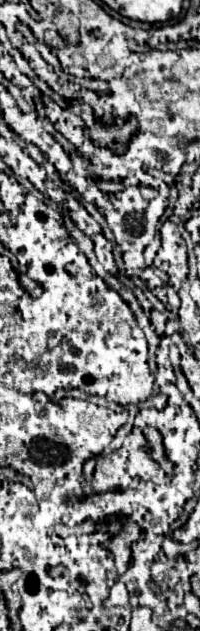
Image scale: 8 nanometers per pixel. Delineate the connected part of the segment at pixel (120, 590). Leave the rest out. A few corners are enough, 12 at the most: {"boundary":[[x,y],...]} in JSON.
{"boundary":[[116,580],[104,606],[128,607],[125,584]]}

